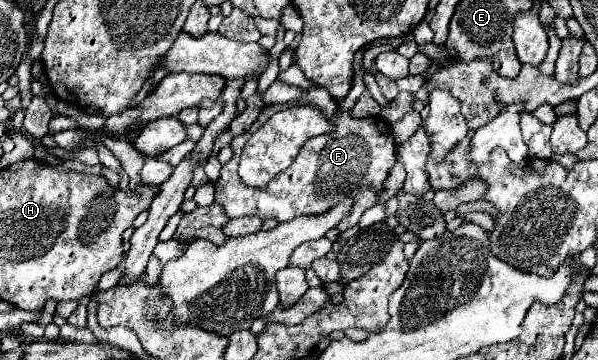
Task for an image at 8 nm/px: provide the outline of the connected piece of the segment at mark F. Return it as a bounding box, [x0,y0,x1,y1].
[215,86,395,232]

